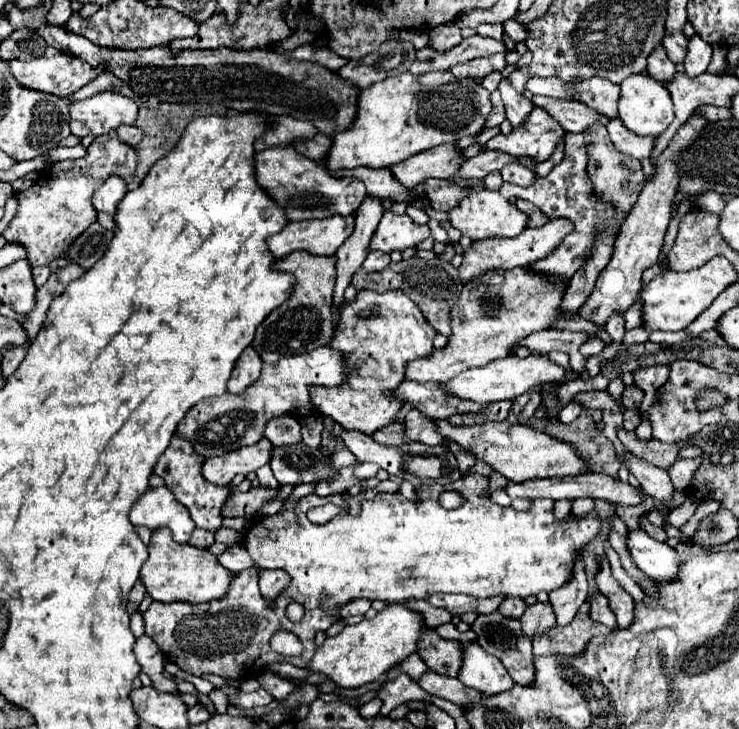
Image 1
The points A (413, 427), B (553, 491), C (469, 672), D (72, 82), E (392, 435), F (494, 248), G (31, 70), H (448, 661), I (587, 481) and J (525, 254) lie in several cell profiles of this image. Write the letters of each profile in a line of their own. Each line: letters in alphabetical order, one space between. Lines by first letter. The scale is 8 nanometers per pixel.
A
B I
C
D G
E
F J
H

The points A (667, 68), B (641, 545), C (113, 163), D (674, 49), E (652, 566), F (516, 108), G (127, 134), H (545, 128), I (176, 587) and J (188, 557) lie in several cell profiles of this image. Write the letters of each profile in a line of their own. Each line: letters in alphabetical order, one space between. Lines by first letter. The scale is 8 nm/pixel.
A
B E
C
D
F
G
H
I J

